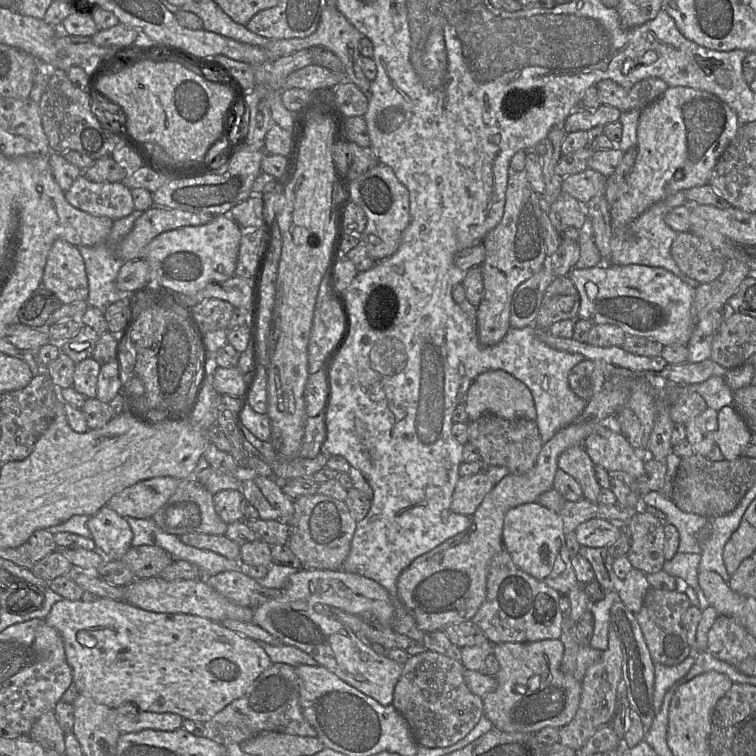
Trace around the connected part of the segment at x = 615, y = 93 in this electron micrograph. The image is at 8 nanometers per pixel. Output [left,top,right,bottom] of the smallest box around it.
[595,78,669,112]

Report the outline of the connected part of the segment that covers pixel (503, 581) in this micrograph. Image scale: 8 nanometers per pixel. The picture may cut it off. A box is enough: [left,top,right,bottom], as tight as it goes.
[471,548,564,644]

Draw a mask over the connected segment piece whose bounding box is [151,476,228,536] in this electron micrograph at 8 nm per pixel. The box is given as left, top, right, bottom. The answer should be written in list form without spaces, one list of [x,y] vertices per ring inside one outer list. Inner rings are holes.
[[[196,477],[181,480],[175,493],[159,508],[151,519],[166,533],[181,536],[187,533],[225,535],[228,524],[217,514],[213,494]]]

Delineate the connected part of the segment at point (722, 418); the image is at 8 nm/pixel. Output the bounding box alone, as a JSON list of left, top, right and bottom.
[715,405,752,460]

